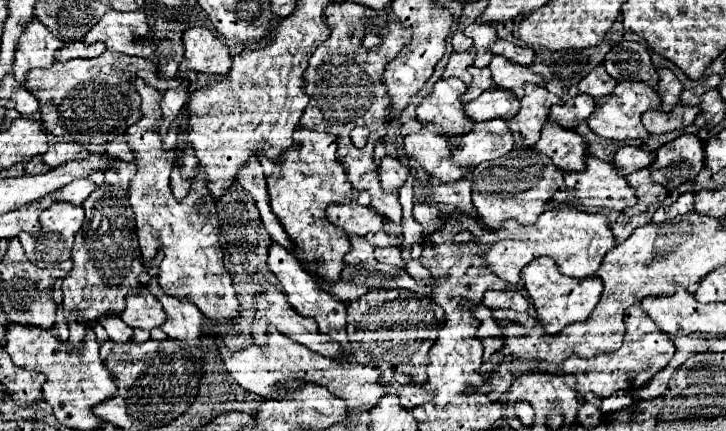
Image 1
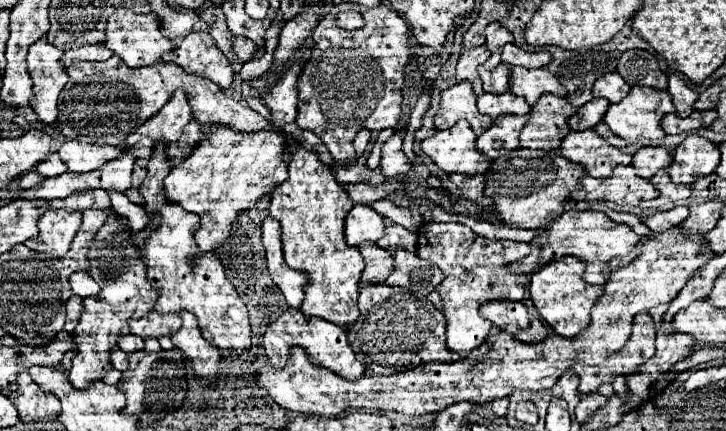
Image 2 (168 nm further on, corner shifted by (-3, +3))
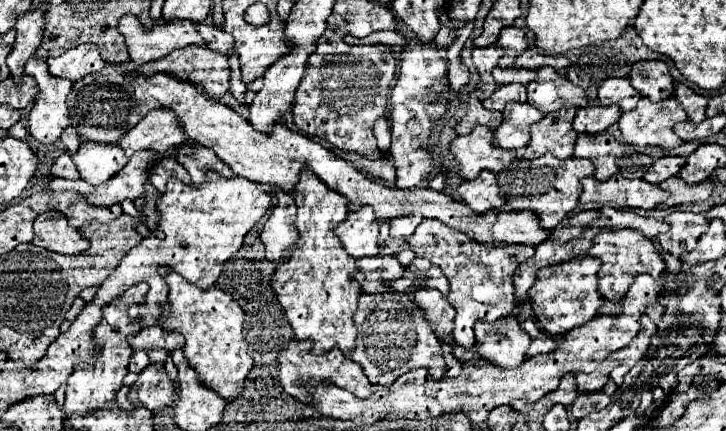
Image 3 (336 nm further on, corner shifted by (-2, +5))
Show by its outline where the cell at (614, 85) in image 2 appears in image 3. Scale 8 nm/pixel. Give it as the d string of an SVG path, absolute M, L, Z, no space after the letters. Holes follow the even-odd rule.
M606 79L598 87L598 103L608 107L608 105L618 105L624 111L632 111L642 95L630 85L628 79Z

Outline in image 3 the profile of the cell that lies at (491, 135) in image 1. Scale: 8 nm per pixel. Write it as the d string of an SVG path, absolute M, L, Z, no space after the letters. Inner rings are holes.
M512 103L504 109L504 121L494 131L494 145L502 149L520 149L528 145L530 125L544 115L528 103Z

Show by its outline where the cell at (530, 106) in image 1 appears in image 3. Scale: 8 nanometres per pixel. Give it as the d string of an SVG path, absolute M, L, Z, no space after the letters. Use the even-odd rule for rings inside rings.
M568 107L566 119L562 117L566 111L562 109L560 113L550 113L542 121L532 125L532 137L530 143L526 145L526 153L522 159L536 159L542 157L546 151L556 155L558 159L568 159L574 153L574 143L578 133L572 127L576 109Z

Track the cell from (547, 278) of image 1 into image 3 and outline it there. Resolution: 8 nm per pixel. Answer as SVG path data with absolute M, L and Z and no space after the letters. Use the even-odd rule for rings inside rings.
M584 255L576 257L566 263L558 263L552 267L544 267L536 273L536 281L532 289L528 291L528 301L534 309L534 315L540 323L540 327L550 333L550 335L564 335L592 317L596 317L598 307L602 305L604 297L598 293L598 269L600 269L600 259Z

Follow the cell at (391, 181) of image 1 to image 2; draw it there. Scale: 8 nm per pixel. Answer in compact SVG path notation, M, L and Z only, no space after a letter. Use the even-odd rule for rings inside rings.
M395 133L381 149L381 173L385 177L405 175L411 169L411 161L403 155L401 143L403 143L403 135Z

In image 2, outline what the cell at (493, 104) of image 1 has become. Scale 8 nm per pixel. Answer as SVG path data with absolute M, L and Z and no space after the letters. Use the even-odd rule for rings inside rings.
M511 91L493 95L493 93L481 93L477 99L477 107L481 113L489 115L491 119L497 119L501 115L527 115L531 107L523 97L513 95Z

